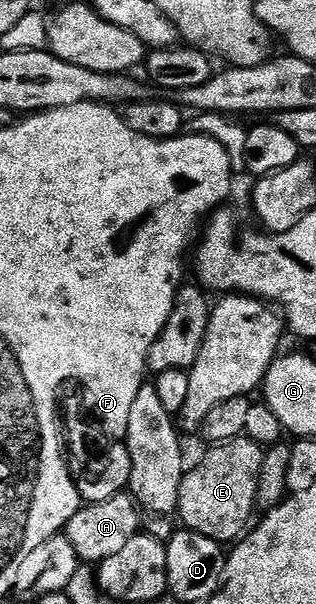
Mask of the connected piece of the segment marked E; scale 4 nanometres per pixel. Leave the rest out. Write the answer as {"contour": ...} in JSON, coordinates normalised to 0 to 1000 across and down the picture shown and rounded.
{"contour":[[[763,724],[674,738],[668,745],[611,780],[604,775],[585,785],[570,805],[563,859],[592,877],[639,882],[639,889],[665,889],[680,899],[722,902],[756,894],[801,864],[797,844],[816,839],[816,790],[839,742],[801,727]]]}

